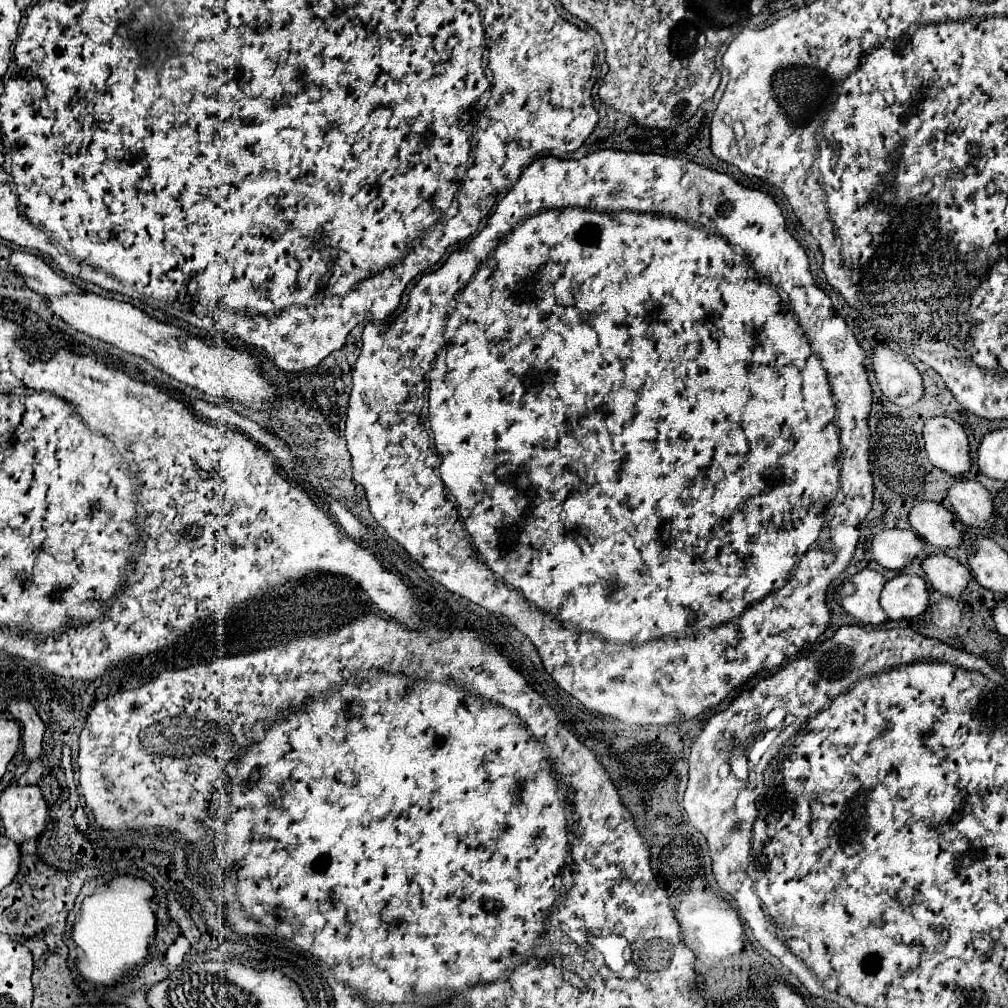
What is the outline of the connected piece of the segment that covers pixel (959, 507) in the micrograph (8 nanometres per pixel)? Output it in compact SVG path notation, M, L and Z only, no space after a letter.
M959 477L949 487L947 497L955 515L963 521L963 525L989 527L989 521L993 517L993 501L989 491L981 483Z

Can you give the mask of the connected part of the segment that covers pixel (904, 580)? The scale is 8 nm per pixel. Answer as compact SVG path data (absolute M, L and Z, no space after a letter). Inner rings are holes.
M895 575L885 581L879 603L889 619L911 619L925 613L929 597L919 575Z

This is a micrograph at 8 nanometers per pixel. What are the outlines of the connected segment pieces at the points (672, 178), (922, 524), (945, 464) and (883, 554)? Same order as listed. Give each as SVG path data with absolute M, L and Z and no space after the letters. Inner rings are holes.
M607 149L607 151L595 151L595 153L589 153L589 155L583 157L583 159L567 159L567 161L561 161L561 159L557 159L557 157L541 157L541 159L533 161L533 163L521 173L521 177L519 177L519 181L515 183L515 187L513 187L513 189L499 201L497 211L495 211L493 217L487 221L487 227L485 227L485 229L483 229L483 231L481 231L481 233L479 233L467 247L463 247L461 251L451 253L451 255L447 257L447 261L443 263L443 267L439 267L439 269L433 271L433 273L425 273L425 275L415 283L415 287L413 287L411 293L409 293L409 305L407 305L407 309L405 309L405 311L403 311L391 325L387 325L385 329L379 329L379 325L375 325L375 323L367 323L367 325L365 325L365 329L363 329L361 355L357 357L357 361L355 361L355 369L353 369L353 389L351 389L351 397L349 397L349 409L347 409L347 429L345 429L345 437L347 437L347 449L349 449L349 453L351 453L351 463L353 463L353 479L355 479L355 483L361 483L361 485L363 485L365 495L367 495L367 501L369 501L369 509L371 509L371 515L375 517L375 521L387 531L387 535L389 535L391 539L395 539L395 541L397 541L397 543L399 543L399 545L401 545L401 547L403 547L403 549L405 549L405 551L407 551L407 553L409 553L409 555L411 555L411 557L425 569L425 571L427 571L427 575L429 575L433 581L441 583L441 585L447 587L451 593L457 593L457 595L461 595L461 597L465 597L465 599L469 599L469 601L473 601L473 603L477 603L477 605L481 605L481 607L485 607L485 609L489 609L489 611L497 611L499 615L509 617L511 623L513 623L521 633L525 633L525 635L531 639L531 643L537 647L537 651L539 651L539 655L541 655L541 661L543 661L545 671L553 677L553 681L555 681L563 691L567 691L567 693L573 695L573 699L575 699L575 701L569 701L569 727L567 727L567 723L563 721L566 729L570 729L570 731L577 737L577 733L575 733L575 729L573 729L573 721L581 719L581 721L589 723L591 713L597 713L597 717L607 719L607 725L603 725L603 727L609 727L609 729L615 729L615 727L617 727L617 729L633 729L633 727L665 727L665 725L671 725L671 723L681 723L681 721L685 721L685 719L693 719L695 715L699 715L699 713L703 713L703 711L711 709L711 707L716 707L723 701L723 699L725 699L725 697L727 697L729 691L749 690L753 688L759 682L759 678L755 677L759 671L769 671L769 669L777 669L777 667L781 667L781 663L785 661L785 657L793 657L793 655L797 655L807 643L815 643L815 639L827 629L827 625L829 625L829 609L827 609L827 605L825 605L825 593L827 593L827 587L829 587L829 585L833 583L833 579L837 579L837 577L843 573L843 569L849 565L849 561L851 561L851 557L853 557L853 551L855 551L855 545L857 545L857 539L859 539L859 525L861 525L861 521L865 519L865 515L869 513L871 503L873 503L873 477L871 477L871 473L869 473L869 427L867 427L867 415L869 415L869 409L871 409L871 385L869 385L869 379L867 379L867 371L865 371L863 361L865 361L865 351L859 347L859 343L857 343L855 335L851 333L851 329L847 327L847 323L845 323L841 317L837 317L831 299L829 299L829 297L815 285L815 281L813 281L813 277L811 277L811 271L809 271L809 259L807 259L803 247L789 235L789 231L787 231L787 227L785 227L785 223L783 223L783 213L781 213L779 205L773 201L771 195L767 195L767 193L763 193L763 191L757 191L757 189L745 189L745 187L739 185L733 177L729 177L729 175L725 175L725 173L717 173L717 171L707 169L707 167L701 167L701 165L697 165L697 163L693 163L693 161L679 159L679 157L663 157L663 155L655 155L655 153L637 153L637 151L629 151L629 153L625 153L625 151L613 151L613 149ZM705 227L711 227L719 237L717 237L715 233L709 233ZM727 243L729 243L733 249L737 249L737 251L741 251L743 255L747 255L749 261L747 261L743 255L735 253ZM769 283L771 283L771 285L777 285L777 287L783 289L783 291L787 291L789 301L791 301L791 307L793 307L793 313L795 313L795 317L797 317L799 323L795 321L793 313L789 313L789 309L783 309L783 303L781 303L781 297L779 297L777 289L771 287ZM533 301L535 301L535 303L547 303L547 301L549 301L549 303L555 303L555 305L551 305L551 313L547 313L547 307L543 307L543 309L531 309L531 303L533 303ZM513 477L517 477L517 487L511 483Z
M917 501L909 511L909 525L933 547L957 547L963 539L963 525L951 511L935 501Z
M929 417L923 427L929 461L953 477L971 469L969 441L963 427L949 417Z
M897 527L881 529L873 537L871 553L881 567L899 571L907 563L911 563L917 555L923 555L923 541L913 531Z

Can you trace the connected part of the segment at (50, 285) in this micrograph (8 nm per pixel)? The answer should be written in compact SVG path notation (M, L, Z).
M13 251L9 255L11 269L23 279L23 283L37 291L45 293L49 297L61 295L61 293L79 293L81 289L71 283L71 279L65 279L57 275L41 257L27 253L27 251Z

